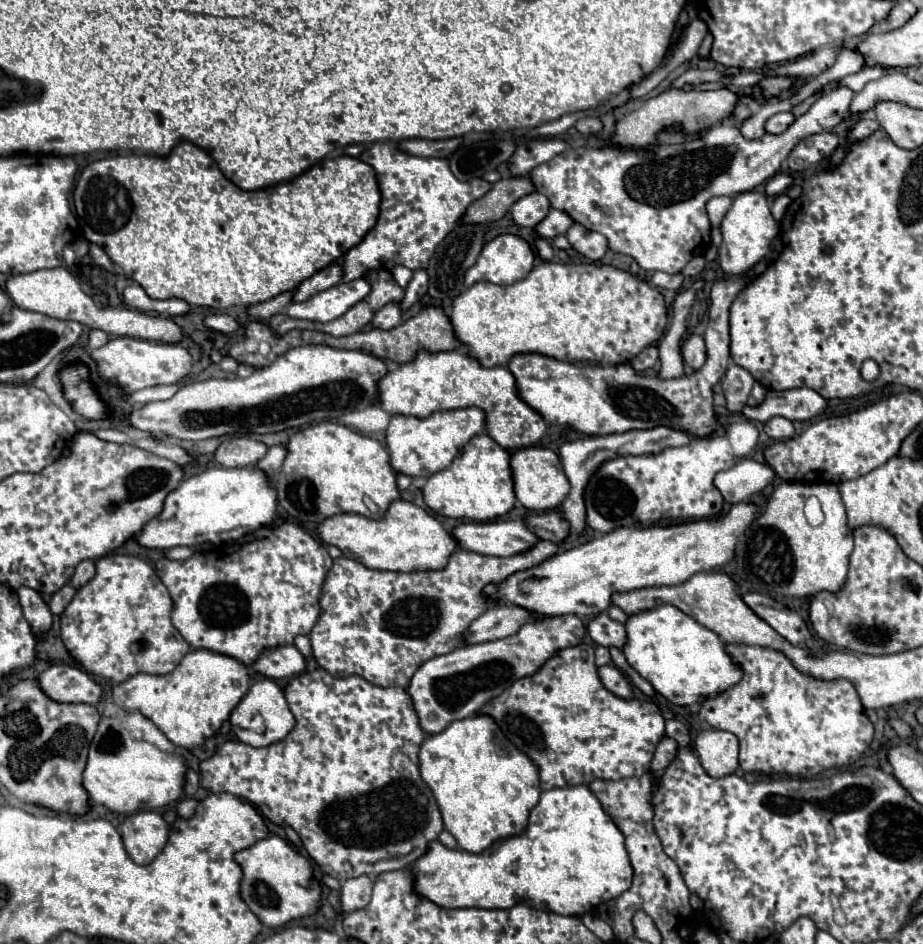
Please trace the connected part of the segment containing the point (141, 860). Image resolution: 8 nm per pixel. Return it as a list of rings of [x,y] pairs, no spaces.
[[[140,811],[126,817],[120,831],[128,857],[138,865],[152,863],[168,841],[168,825],[154,811]]]

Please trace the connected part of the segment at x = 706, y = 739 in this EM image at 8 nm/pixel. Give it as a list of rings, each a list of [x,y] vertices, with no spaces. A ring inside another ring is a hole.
[[[708,729],[698,733],[696,753],[702,767],[712,777],[724,777],[738,769],[738,739],[728,731]]]

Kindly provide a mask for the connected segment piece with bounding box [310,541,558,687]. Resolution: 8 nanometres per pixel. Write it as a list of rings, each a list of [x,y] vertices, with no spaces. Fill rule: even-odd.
[[[540,541],[524,555],[512,557],[488,557],[458,549],[446,569],[412,573],[376,571],[354,559],[334,559],[320,597],[322,613],[310,633],[314,657],[320,667],[338,677],[356,673],[378,687],[408,687],[408,681],[424,661],[462,647],[462,629],[494,605],[482,597],[484,585],[530,569],[556,551],[558,545],[550,541]],[[348,585],[358,591],[358,599],[350,599]],[[360,617],[366,619],[364,627],[358,625]],[[354,667],[358,671],[354,671]]]

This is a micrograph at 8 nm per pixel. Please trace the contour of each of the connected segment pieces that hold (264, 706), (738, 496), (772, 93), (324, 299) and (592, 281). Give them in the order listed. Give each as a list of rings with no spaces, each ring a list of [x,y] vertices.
[[[272,679],[256,681],[230,715],[232,733],[238,737],[238,741],[248,743],[252,747],[268,747],[268,745],[282,741],[292,731],[294,723],[296,723],[296,719],[294,719],[292,711],[288,709],[284,689]]]
[[[742,459],[734,467],[718,473],[714,483],[722,491],[726,503],[742,503],[750,495],[770,485],[774,477],[776,471],[770,465],[754,459]]]
[[[768,77],[760,83],[760,87],[762,87],[764,95],[770,99],[770,97],[776,97],[780,91],[788,89],[792,83],[794,83],[792,77]]]
[[[366,279],[338,283],[326,291],[312,295],[302,303],[290,303],[286,307],[286,315],[294,319],[308,319],[318,323],[328,323],[340,315],[344,315],[352,305],[362,301],[370,293],[370,285]]]
[[[544,261],[530,275],[514,285],[474,283],[452,301],[450,323],[456,339],[462,341],[470,357],[482,367],[506,367],[516,353],[542,353],[560,361],[592,361],[600,365],[616,365],[632,361],[642,349],[662,339],[668,317],[664,297],[646,281],[610,265],[564,265]]]

